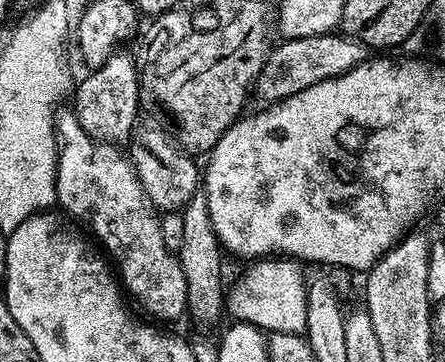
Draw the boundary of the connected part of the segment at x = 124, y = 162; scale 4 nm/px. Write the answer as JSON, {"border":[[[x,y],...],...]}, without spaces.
{"border":[[[71,112],[58,115],[55,132],[59,144],[57,180],[55,181],[55,197],[58,205],[60,207],[63,205],[62,209],[72,219],[82,223],[93,235],[93,238],[93,233],[95,233],[94,241],[109,255],[110,261],[117,271],[117,278],[122,289],[130,297],[132,294],[139,301],[141,309],[148,310],[153,317],[164,318],[167,322],[173,321],[174,318],[184,317],[187,314],[185,272],[181,270],[178,253],[169,251],[165,246],[164,237],[161,236],[160,215],[151,205],[150,199],[147,198],[146,190],[142,186],[129,156],[123,150],[119,151],[114,143],[98,141],[88,135],[74,113]]]}

